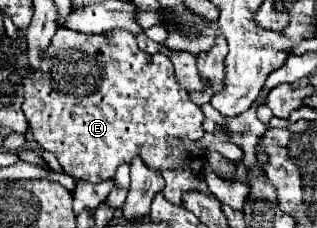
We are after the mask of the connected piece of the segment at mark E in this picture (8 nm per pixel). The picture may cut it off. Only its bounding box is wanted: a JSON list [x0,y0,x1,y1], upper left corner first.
[22,28,208,206]

